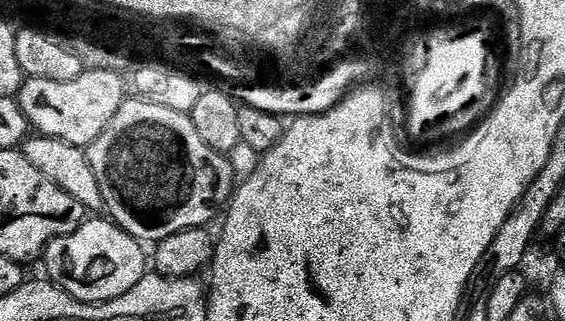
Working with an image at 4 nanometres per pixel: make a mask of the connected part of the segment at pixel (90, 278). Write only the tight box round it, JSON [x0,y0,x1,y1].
[43,218,147,304]

